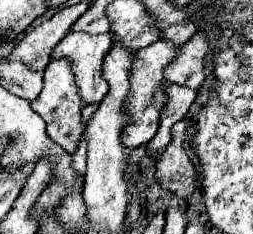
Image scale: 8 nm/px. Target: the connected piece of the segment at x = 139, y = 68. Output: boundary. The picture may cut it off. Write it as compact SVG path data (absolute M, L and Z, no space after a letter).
M160 39L140 51L136 51L136 61L134 61L134 67L132 67L132 81L130 81L130 87L132 87L132 93L128 95L126 99L126 107L134 119L132 125L128 125L124 129L124 145L126 147L138 147L138 145L146 145L158 131L158 123L160 123L160 111L162 107L166 105L166 79L164 79L164 69L166 65L170 65L172 61L176 61L176 55L180 51L180 45L168 41L168 39Z

